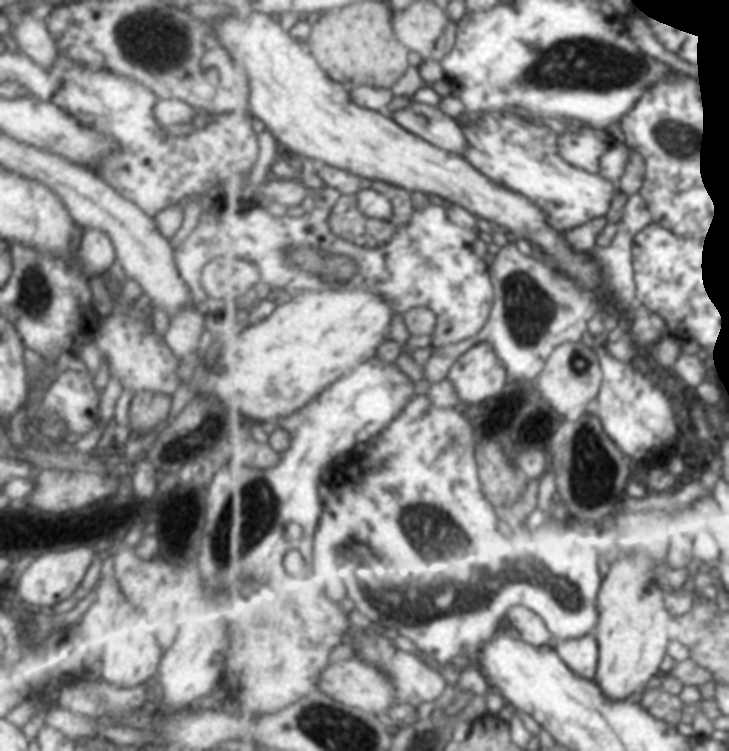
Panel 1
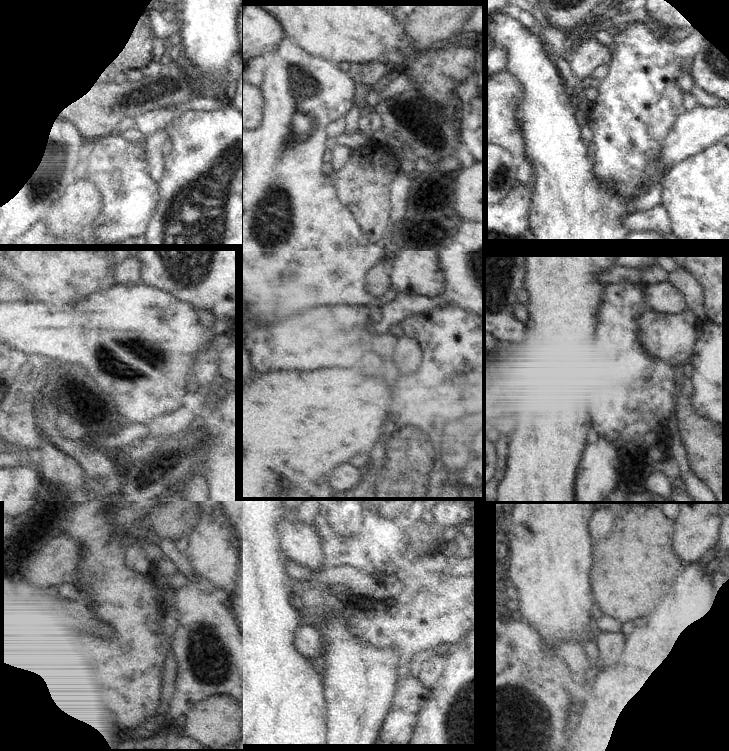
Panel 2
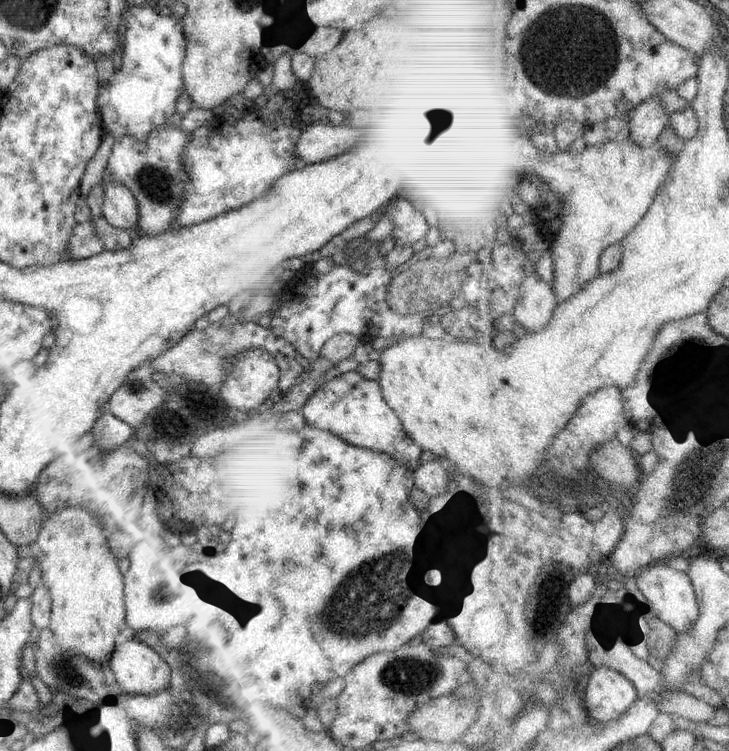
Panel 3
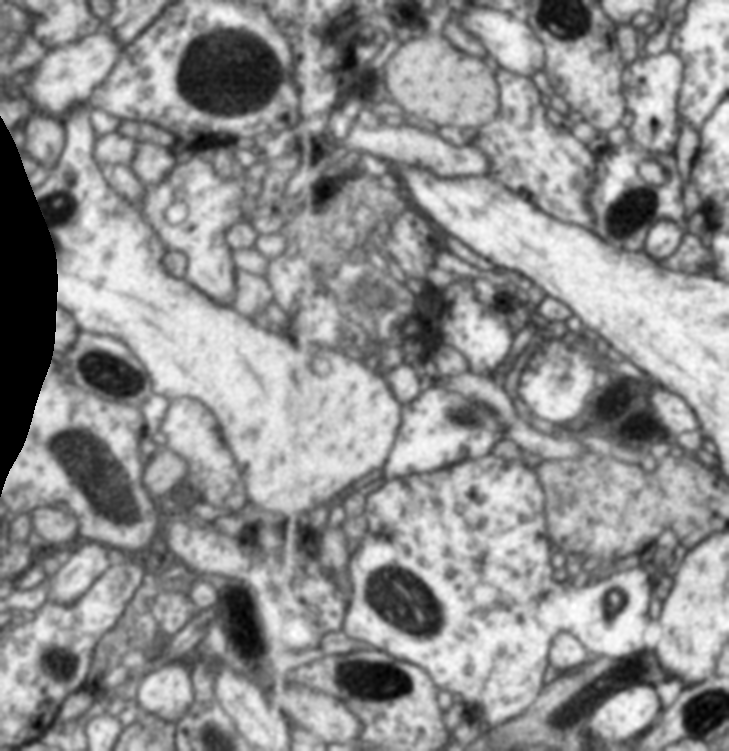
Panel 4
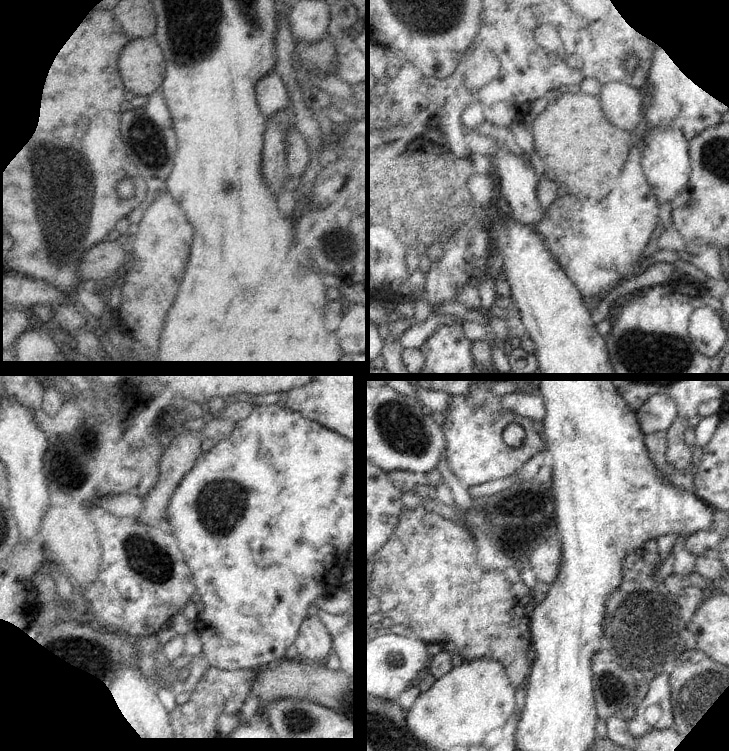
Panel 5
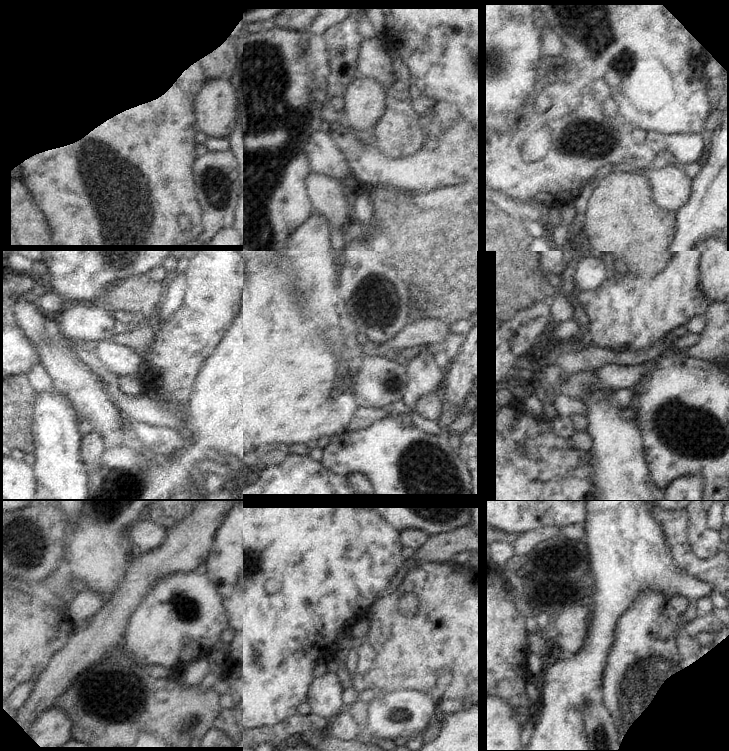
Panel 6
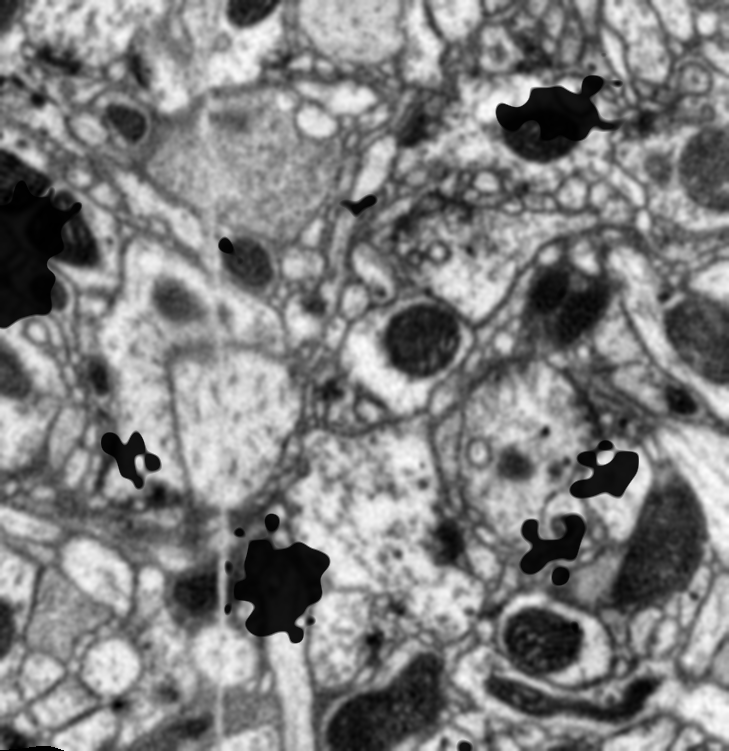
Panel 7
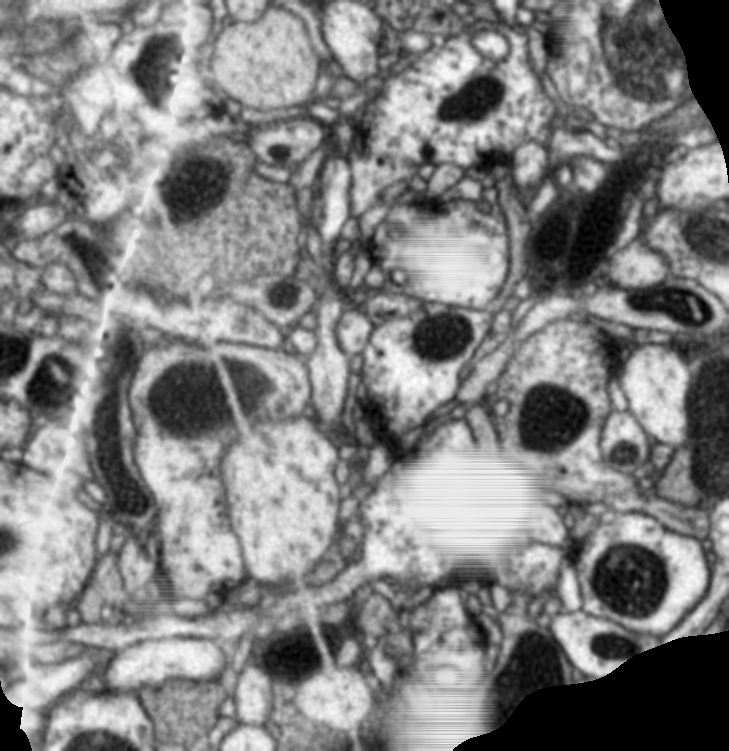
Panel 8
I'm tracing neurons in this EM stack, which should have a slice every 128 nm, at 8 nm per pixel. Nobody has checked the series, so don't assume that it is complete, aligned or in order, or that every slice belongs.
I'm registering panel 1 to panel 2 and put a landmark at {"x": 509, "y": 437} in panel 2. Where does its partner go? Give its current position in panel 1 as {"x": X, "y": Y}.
{"x": 410, "y": 199}

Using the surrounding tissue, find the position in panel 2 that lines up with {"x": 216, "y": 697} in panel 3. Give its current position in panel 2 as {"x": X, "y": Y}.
{"x": 193, "y": 66}

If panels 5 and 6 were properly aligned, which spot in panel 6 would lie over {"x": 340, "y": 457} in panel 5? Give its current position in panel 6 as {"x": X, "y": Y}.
{"x": 368, "y": 524}

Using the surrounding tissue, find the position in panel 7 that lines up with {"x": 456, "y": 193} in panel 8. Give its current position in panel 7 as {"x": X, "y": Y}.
{"x": 495, "y": 202}

